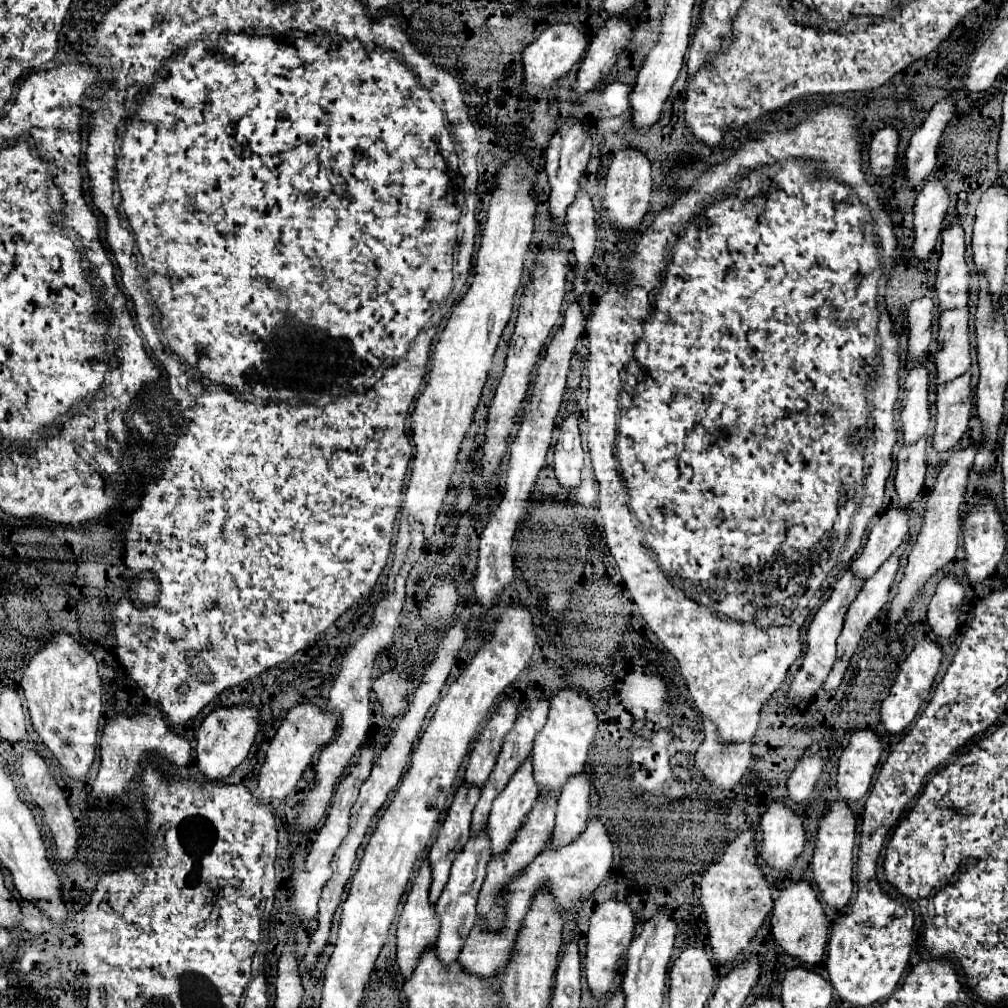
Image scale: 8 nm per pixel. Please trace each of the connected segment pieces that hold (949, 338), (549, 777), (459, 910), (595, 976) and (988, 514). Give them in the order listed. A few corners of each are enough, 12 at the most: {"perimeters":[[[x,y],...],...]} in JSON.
{"perimeters":[[[968,309],[938,321],[936,385],[970,369]],[[562,689],[532,751],[544,799],[584,771],[596,733],[590,699]],[[488,835],[470,839],[452,863],[436,903],[434,953],[458,959],[476,923]],[[610,899],[590,917],[584,957],[596,1001],[614,987],[634,915]],[[982,499],[964,521],[966,577],[988,579],[1006,549],[1000,511]]]}

